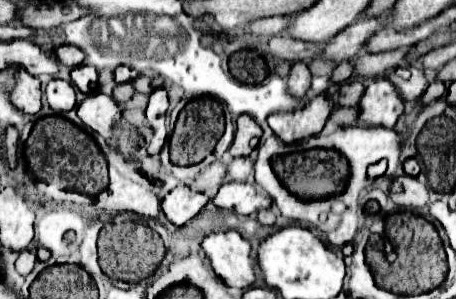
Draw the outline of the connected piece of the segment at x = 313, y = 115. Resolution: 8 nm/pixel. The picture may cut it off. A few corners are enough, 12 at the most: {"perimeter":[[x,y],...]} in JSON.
{"perimeter":[[322,94],[268,124],[284,144],[318,134],[332,102]]}

